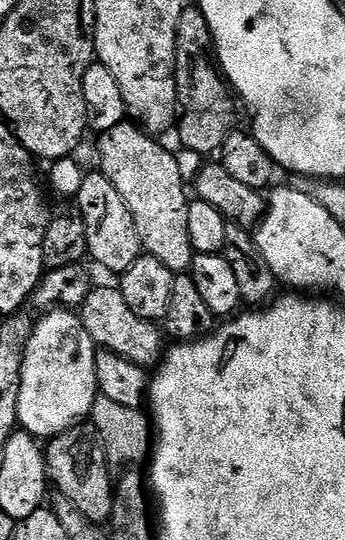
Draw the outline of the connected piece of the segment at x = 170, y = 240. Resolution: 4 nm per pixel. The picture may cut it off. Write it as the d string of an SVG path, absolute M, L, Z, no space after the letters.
M122 121L100 136L97 147L102 155L100 174L106 175L119 189L119 197L131 209L135 217L135 229L139 229L144 254L163 261L167 269L174 273L188 272L195 254L191 245L191 233L187 233L187 213L191 202L185 196L187 179L181 176L181 167L177 159L157 143L154 136L143 130L136 122Z

